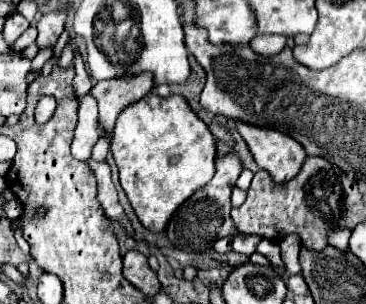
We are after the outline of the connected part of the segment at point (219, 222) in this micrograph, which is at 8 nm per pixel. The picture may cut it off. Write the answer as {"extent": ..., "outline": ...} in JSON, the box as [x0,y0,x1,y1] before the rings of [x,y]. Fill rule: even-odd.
{"extent":[166,153,262,255],"outline":[[[228,153],[224,157],[216,157],[216,175],[212,177],[212,181],[206,183],[202,189],[198,189],[190,199],[186,199],[184,209],[180,205],[166,225],[166,237],[170,239],[170,243],[174,247],[178,247],[186,253],[204,253],[204,251],[210,251],[218,239],[222,239],[226,235],[234,235],[234,251],[236,253],[252,255],[256,251],[256,245],[262,241],[262,237],[238,235],[234,231],[234,225],[230,219],[230,211],[232,211],[230,195],[232,195],[232,189],[234,189],[240,173],[242,173],[242,163],[236,155]]]}

